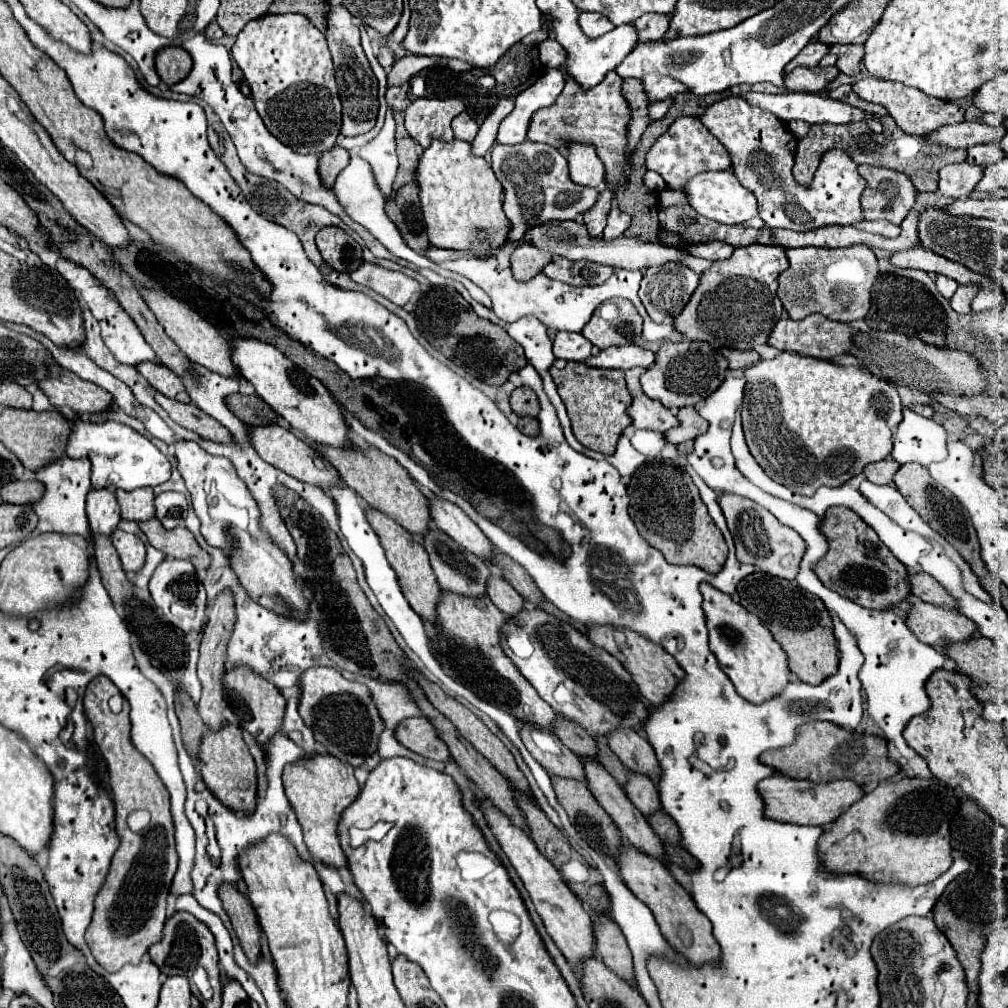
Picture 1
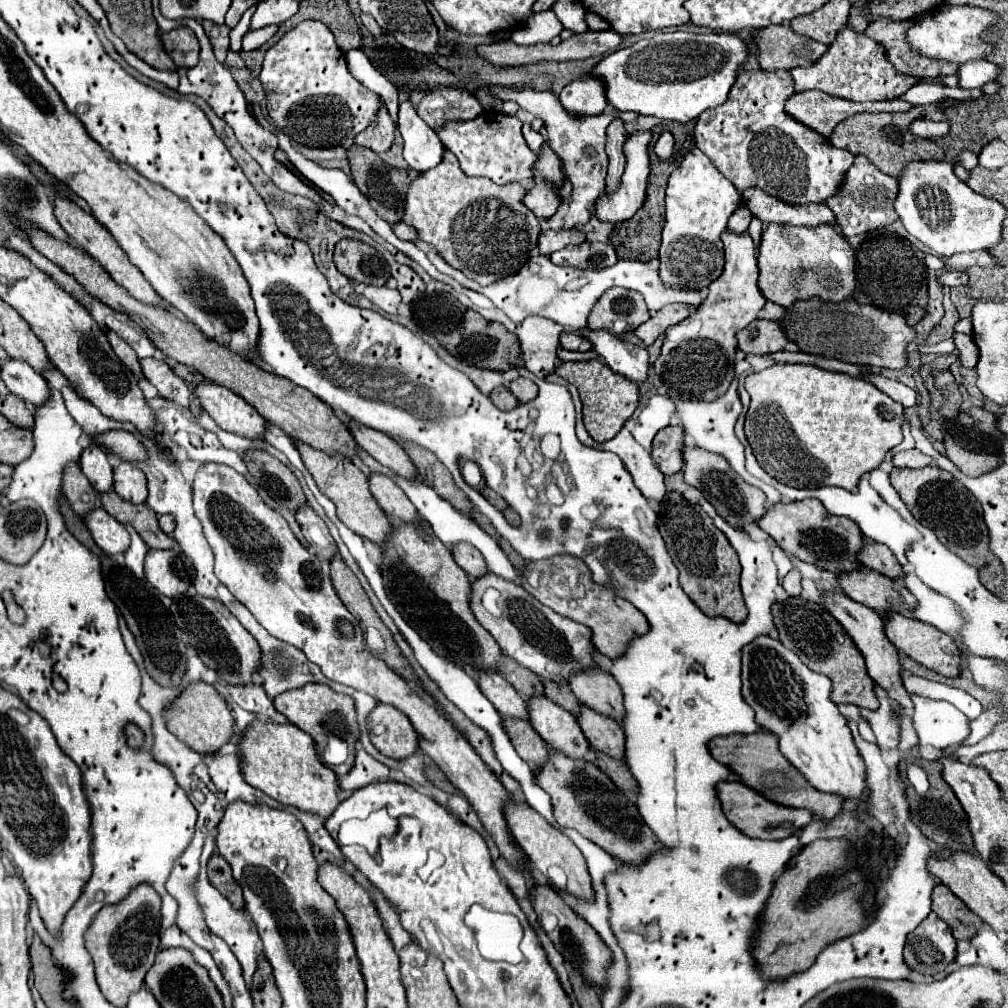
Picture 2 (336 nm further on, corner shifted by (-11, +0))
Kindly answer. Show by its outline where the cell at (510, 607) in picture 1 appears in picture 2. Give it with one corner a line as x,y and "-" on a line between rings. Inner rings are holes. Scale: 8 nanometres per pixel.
465,542
457,544
453,548
453,558
467,572
467,576
471,580
477,580
477,578
481,578
481,576
485,576
489,572
483,554
475,546
471,546
471,544
465,544

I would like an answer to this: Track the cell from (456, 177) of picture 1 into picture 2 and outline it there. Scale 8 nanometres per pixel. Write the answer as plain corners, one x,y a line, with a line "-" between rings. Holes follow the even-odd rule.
445,150
443,160
419,174
419,178
409,186
409,194
405,198
405,218
403,222
413,226
423,242
429,242
437,248
437,252
451,264
453,268
461,270
467,278
479,282
481,286
489,286
495,280
501,280
509,274
515,274
533,254
537,248
539,238
539,220
537,216
523,204
525,188
519,182
509,184
495,184
489,178
481,176
467,176
451,150

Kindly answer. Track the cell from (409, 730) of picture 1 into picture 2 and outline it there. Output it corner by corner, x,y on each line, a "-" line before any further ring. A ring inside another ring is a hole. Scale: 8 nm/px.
377,704
367,724
374,735
371,742
385,756
403,760
419,750
419,738
413,724
403,712
389,704

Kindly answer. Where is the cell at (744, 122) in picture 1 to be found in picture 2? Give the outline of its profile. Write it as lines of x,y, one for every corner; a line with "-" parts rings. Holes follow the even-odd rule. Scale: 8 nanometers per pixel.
743,70
733,90
729,92
729,100
717,108
705,110
697,118
695,126
695,142
697,148
709,156
709,160
717,166
717,170
729,178
739,192
749,188
759,188
765,194
785,202
785,204
823,204
827,198
837,196
849,166
853,166
853,154
849,150
841,150
829,144
827,138
813,132
805,124
797,122
785,112
785,102
795,94
793,78
789,72
755,72

